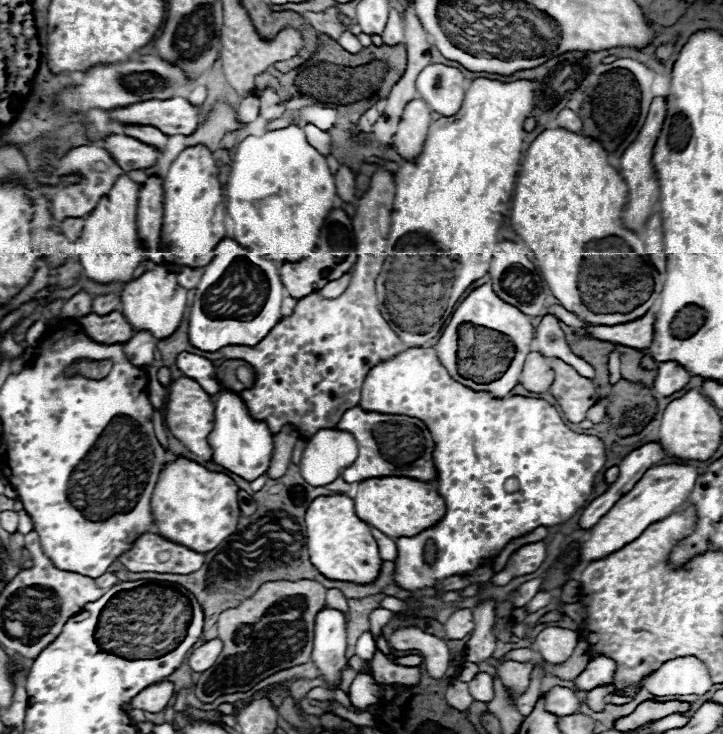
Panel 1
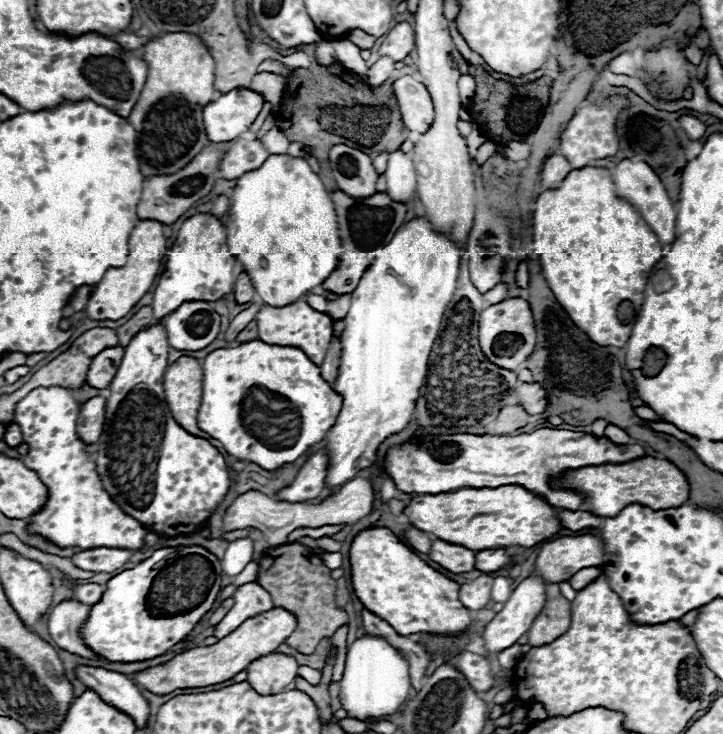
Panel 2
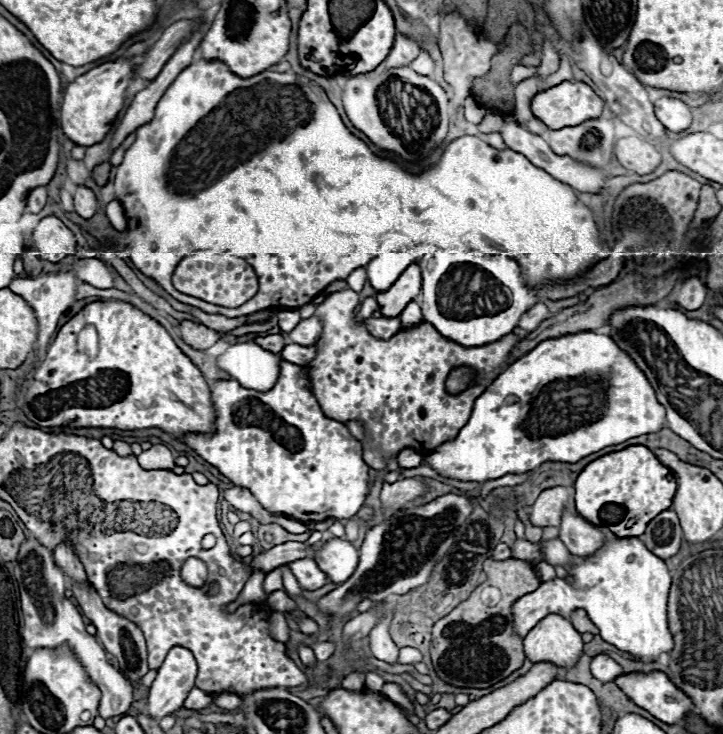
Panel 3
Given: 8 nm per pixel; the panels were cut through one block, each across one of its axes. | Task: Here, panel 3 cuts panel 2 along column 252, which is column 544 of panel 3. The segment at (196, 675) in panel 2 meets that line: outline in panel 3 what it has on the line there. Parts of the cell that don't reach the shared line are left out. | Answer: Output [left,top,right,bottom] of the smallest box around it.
[524,614,582,666]

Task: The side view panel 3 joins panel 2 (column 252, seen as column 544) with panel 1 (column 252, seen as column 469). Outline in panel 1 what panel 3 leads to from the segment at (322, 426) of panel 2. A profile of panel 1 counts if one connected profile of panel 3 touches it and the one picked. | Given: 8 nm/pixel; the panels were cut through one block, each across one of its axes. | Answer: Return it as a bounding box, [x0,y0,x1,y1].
[208,392,272,482]

